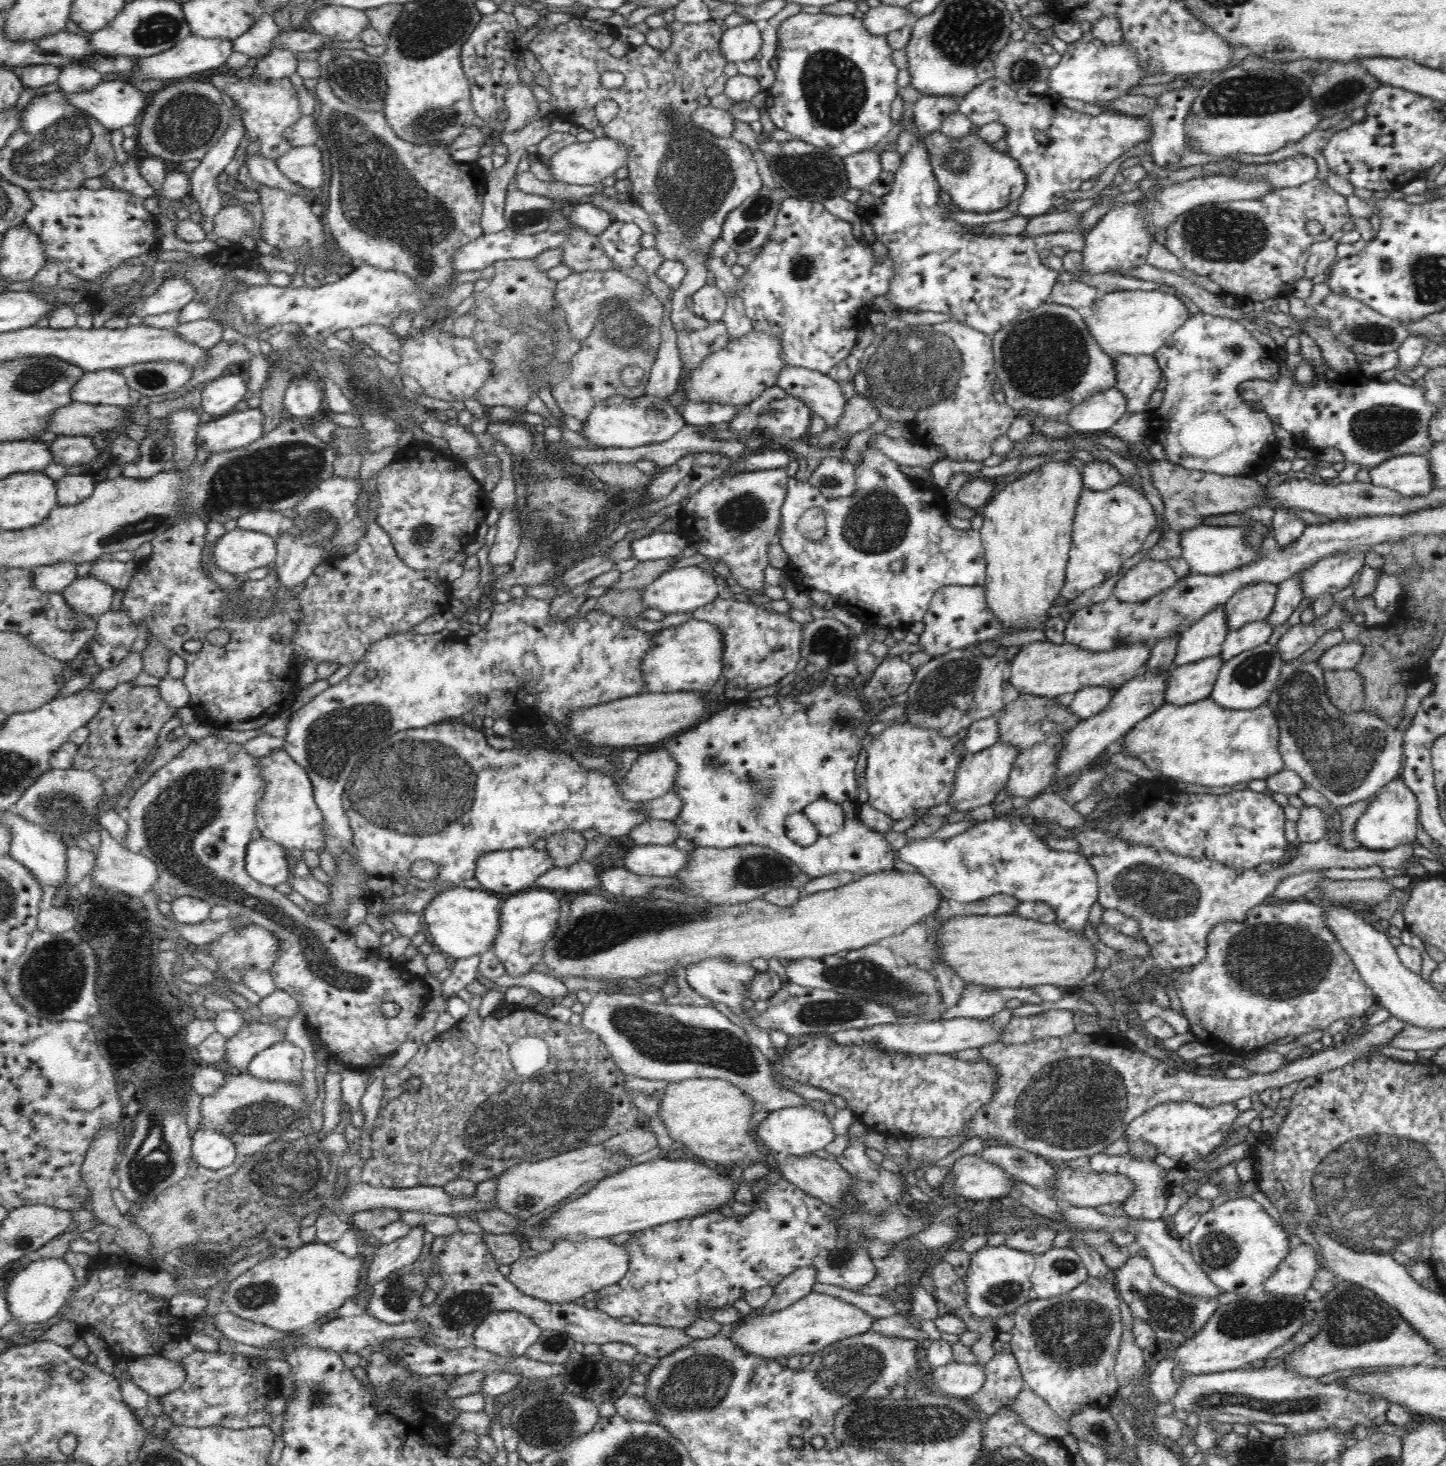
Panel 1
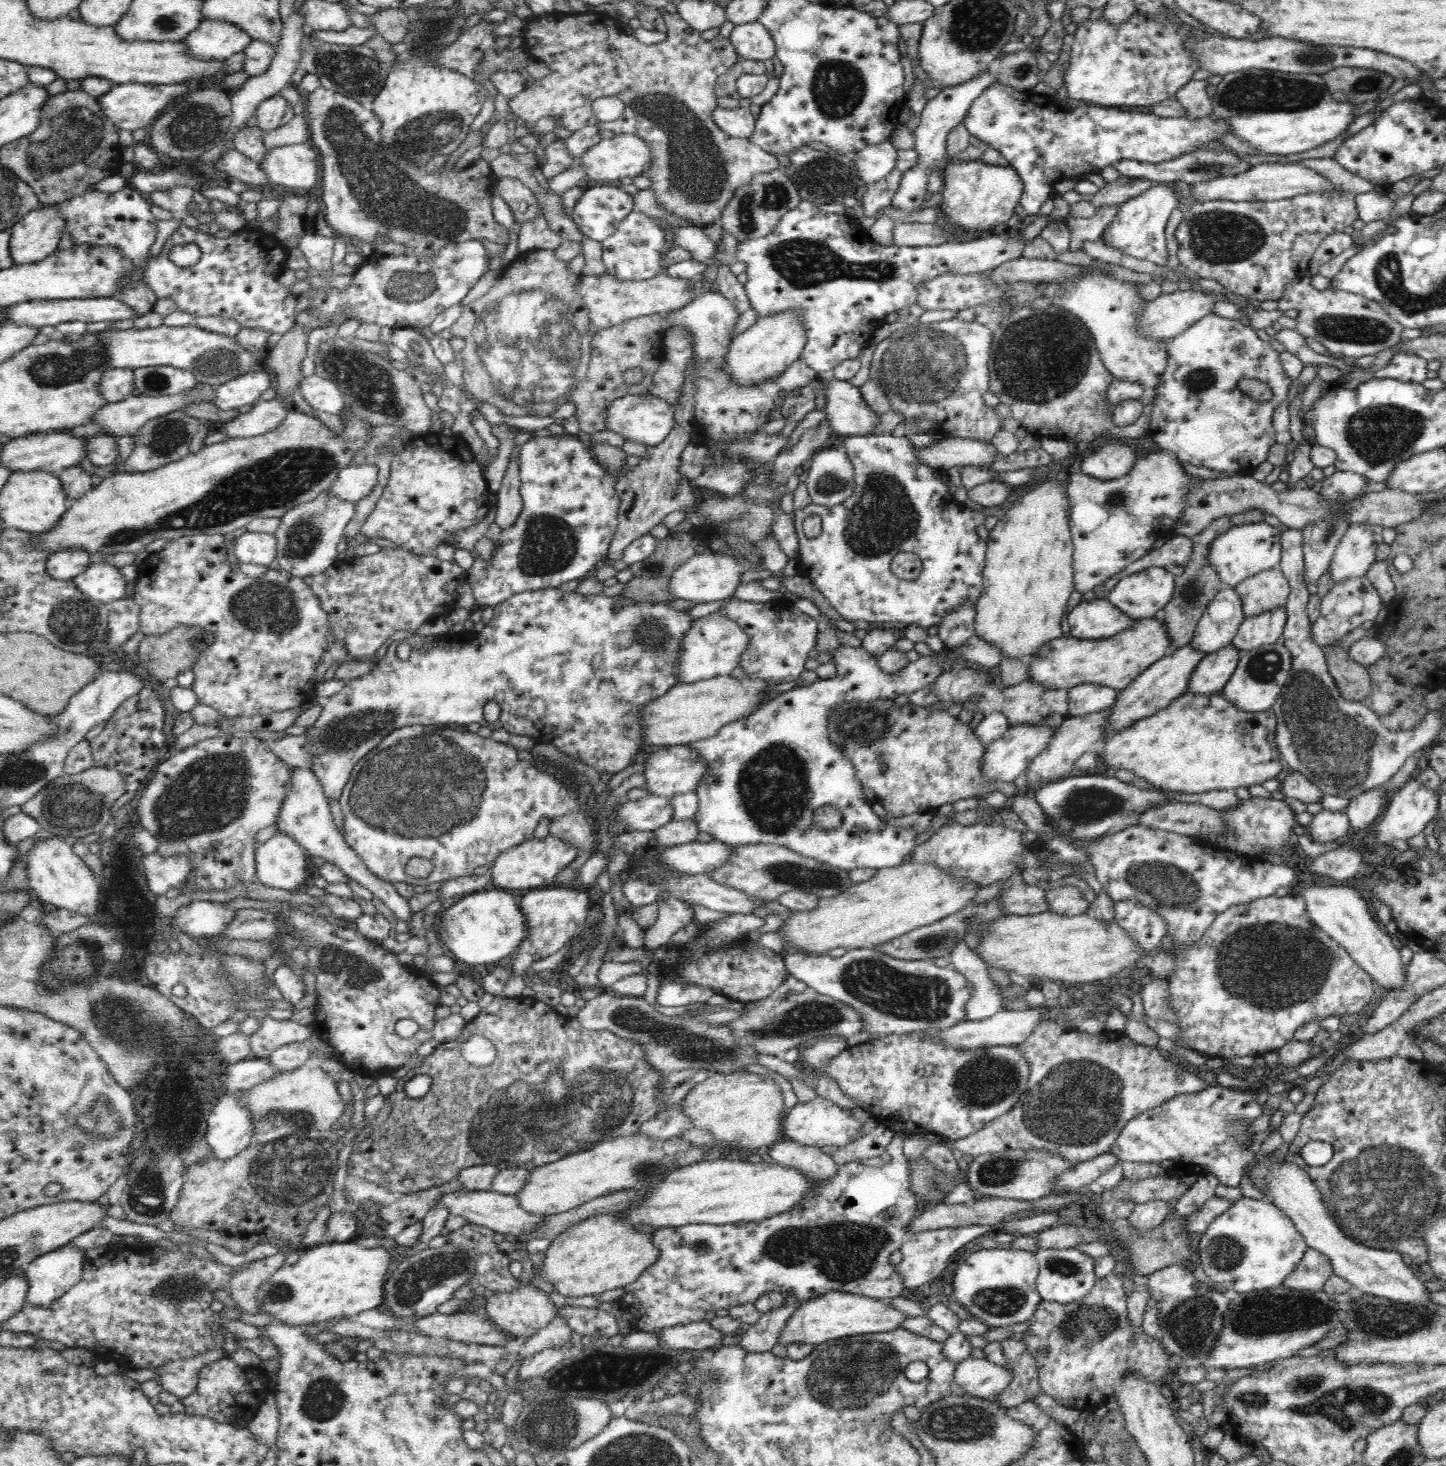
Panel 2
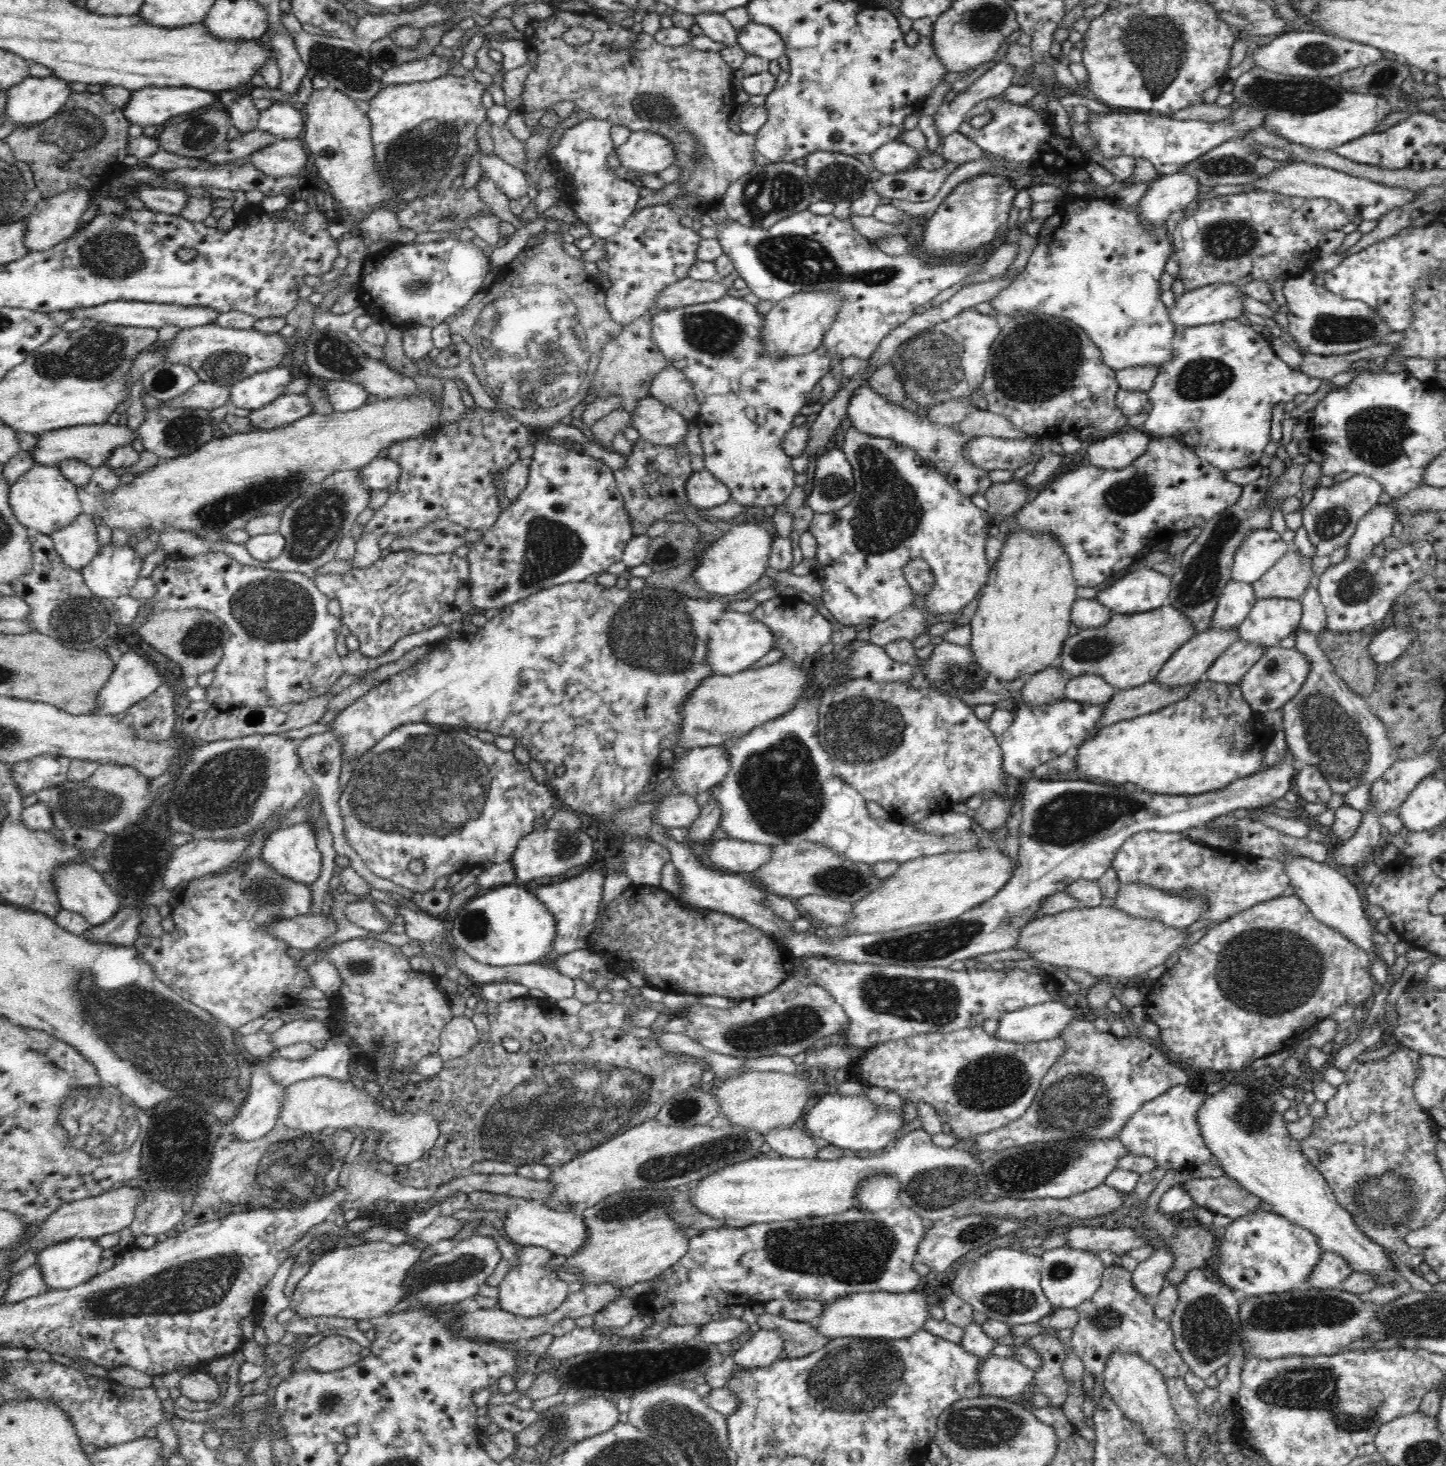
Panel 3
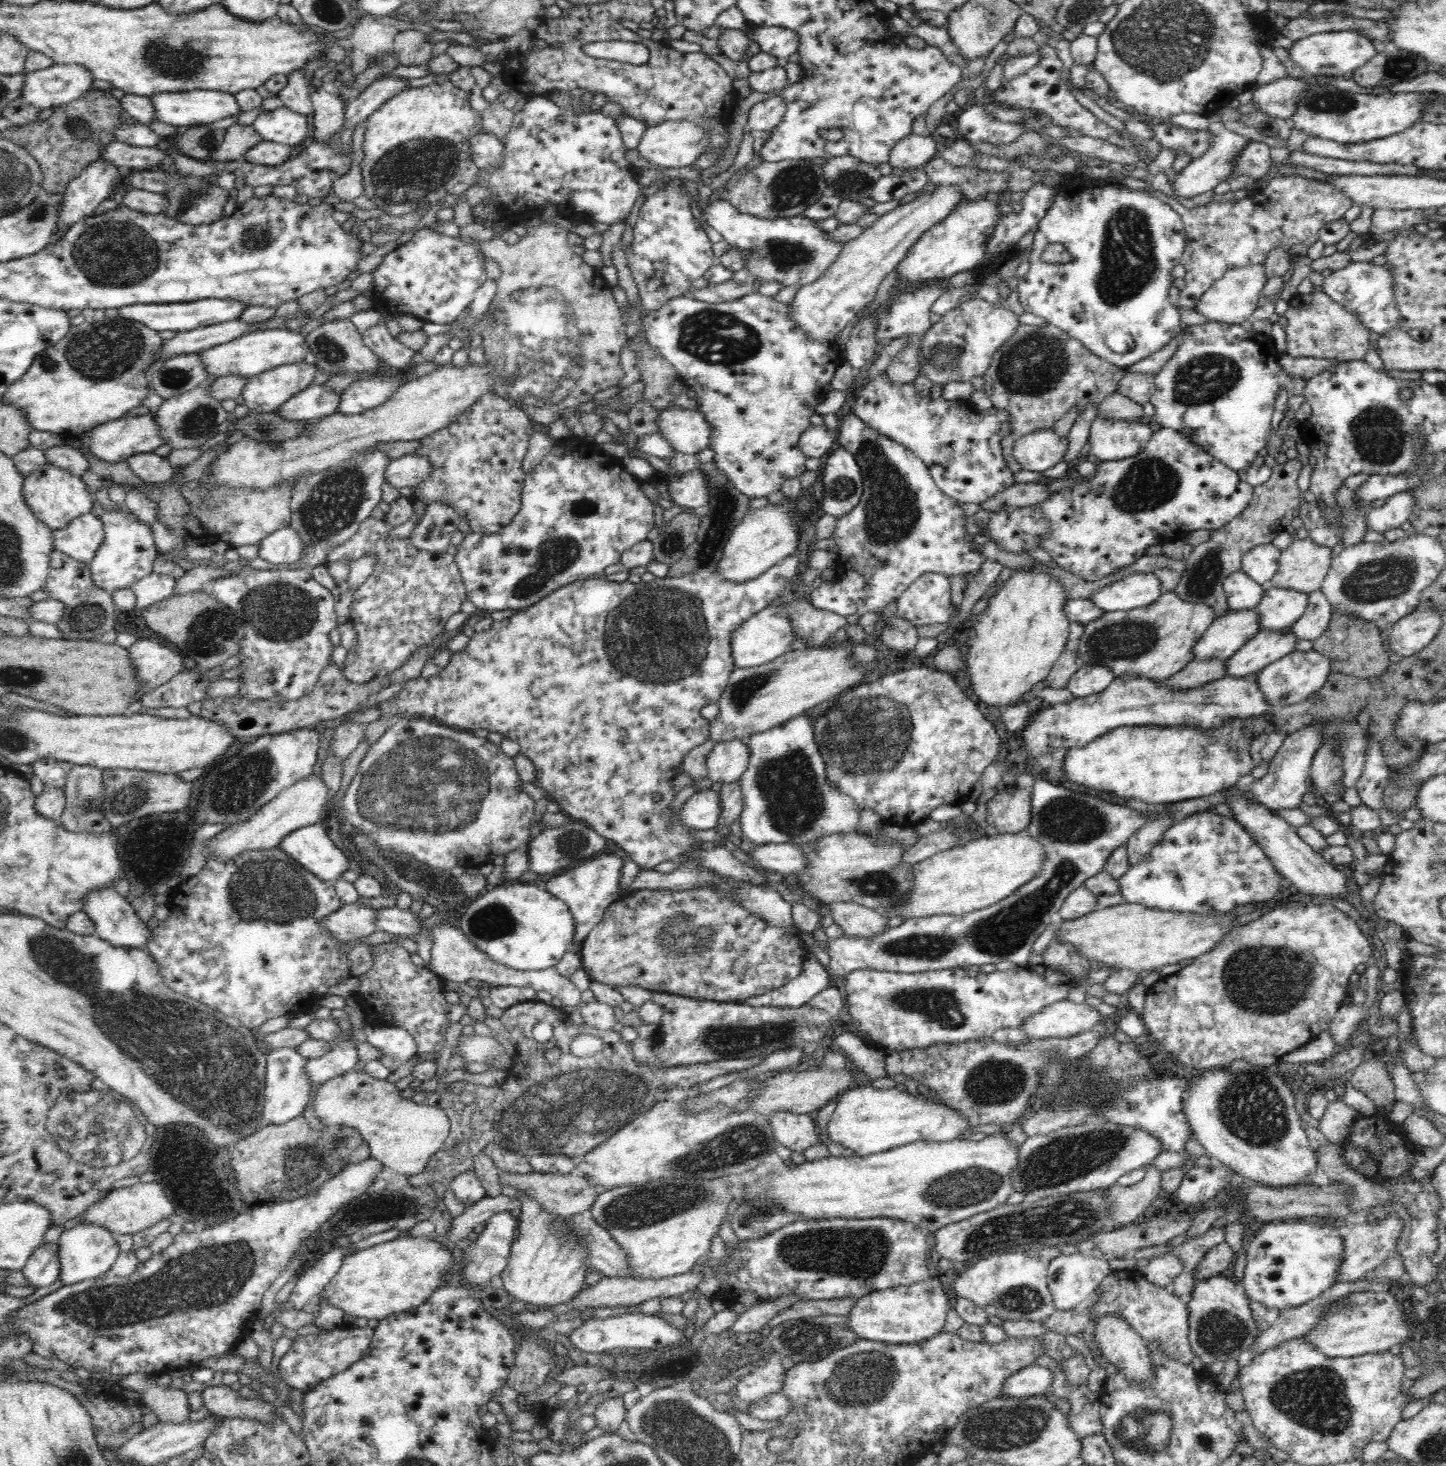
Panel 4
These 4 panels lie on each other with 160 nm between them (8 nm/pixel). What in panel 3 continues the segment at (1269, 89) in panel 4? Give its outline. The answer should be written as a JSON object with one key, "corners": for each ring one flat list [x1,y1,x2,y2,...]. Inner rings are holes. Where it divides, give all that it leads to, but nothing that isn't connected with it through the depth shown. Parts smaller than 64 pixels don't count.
{"corners":[[1242,106,1233,110,1231,117,1220,122,1175,120,1172,116,1165,117,1152,112,1135,113,1113,109,1111,113,1090,111,1086,125,1104,158,1134,156,1137,160,1148,160,1158,173,1166,175,1179,172,1183,164,1196,160,1202,154,1232,138,1245,138,1246,134,1263,125,1265,112,1253,106]]}

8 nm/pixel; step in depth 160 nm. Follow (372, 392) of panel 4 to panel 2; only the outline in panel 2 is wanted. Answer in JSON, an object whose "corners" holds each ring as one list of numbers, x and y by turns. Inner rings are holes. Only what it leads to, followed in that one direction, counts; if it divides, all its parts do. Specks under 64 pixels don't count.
{"corners":[[320,376,303,378,300,382,300,394,313,410,341,416,346,411,346,401,340,389]]}

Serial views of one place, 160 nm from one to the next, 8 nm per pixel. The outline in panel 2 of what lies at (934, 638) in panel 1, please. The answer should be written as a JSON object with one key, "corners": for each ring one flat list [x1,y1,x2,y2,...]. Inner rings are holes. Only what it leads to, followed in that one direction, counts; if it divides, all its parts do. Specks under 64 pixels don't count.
{"corners":[[972,600,962,602,956,610,944,615,938,624,938,636,944,648,955,648,976,635,976,608]]}

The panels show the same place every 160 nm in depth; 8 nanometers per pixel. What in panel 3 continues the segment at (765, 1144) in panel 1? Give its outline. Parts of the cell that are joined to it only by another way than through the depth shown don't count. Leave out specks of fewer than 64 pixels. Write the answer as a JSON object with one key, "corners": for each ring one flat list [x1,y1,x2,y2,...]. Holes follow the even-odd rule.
{"corners":[[819,1094,804,1112,801,1124,805,1131,818,1138,824,1138,830,1145,852,1150,880,1150,894,1141,896,1132,906,1124,901,1119,901,1109,897,1111,881,1111,878,1106,872,1104,864,1094,860,1096,842,1096]]}

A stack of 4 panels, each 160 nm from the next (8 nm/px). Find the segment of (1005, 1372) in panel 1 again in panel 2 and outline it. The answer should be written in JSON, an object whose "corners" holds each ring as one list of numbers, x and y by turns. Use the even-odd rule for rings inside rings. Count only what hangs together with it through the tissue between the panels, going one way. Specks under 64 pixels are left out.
{"corners":[[1008,1339,1000,1341,1002,1353,1008,1361,1006,1370,1012,1373,1010,1384,994,1396,997,1403,1005,1409,1032,1400,1038,1393,1044,1393,1037,1380,1036,1357,1032,1357,1023,1341]]}

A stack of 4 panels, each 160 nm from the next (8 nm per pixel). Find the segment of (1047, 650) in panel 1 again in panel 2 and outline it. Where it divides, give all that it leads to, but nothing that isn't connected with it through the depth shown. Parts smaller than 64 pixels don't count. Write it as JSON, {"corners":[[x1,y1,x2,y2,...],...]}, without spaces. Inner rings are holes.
{"corners":[[1160,615,1133,620,1130,628,1110,638,1086,640,1062,636,1044,642,1028,656,1028,679,1052,690,1070,689,1090,682,1115,688,1119,692,1144,669,1168,654,1170,646,1165,622]]}

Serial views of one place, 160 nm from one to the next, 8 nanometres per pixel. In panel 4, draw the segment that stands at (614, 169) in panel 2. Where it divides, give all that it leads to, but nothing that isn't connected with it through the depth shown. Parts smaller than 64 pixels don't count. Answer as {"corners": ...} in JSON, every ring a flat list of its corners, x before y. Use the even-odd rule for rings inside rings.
{"corners":[[667,121,646,128,637,146,642,158,662,168,690,166,708,148,708,133,688,121]]}

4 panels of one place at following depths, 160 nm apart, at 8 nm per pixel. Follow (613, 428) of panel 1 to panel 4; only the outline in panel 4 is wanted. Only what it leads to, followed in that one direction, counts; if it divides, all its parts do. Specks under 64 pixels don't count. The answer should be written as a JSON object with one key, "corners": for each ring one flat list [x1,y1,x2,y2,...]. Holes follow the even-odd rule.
{"corners":[[664,408,657,414,657,425,659,432,678,452,696,455,709,448,711,428,700,410]]}

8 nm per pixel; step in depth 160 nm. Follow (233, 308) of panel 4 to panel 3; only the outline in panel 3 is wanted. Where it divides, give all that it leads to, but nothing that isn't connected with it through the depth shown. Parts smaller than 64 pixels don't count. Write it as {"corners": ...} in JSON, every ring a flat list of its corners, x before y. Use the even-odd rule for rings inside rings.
{"corners":[[144,301,107,302,95,307,80,307,68,311,74,318,84,321,94,319,98,322,106,322,112,325,135,326,138,328,163,328,166,325,176,325,182,328,196,328,206,324,214,324,214,320,220,314,205,306,176,306,175,304,145,303]]}

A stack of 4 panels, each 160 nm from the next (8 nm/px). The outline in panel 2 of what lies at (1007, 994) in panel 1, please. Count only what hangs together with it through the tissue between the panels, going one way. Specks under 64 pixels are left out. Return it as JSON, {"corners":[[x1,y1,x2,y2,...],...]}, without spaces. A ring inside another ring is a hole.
{"corners":[[958,942,958,946,952,950,950,961,964,975,974,994,970,995,965,1004,968,1020,984,1020,1003,1009,1003,1004,999,1002,999,995,1002,994,1000,986,990,979,990,972,983,958,974,954,966,942]]}

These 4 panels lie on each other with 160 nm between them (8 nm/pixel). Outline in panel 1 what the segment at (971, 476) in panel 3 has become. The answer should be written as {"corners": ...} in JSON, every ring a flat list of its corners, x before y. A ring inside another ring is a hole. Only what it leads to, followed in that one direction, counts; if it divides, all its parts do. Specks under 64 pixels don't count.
{"corners":[[789,365,780,370,776,385,794,399,806,403,810,411,825,420,826,428,833,428,843,418,848,400,844,398,838,381,827,374]]}

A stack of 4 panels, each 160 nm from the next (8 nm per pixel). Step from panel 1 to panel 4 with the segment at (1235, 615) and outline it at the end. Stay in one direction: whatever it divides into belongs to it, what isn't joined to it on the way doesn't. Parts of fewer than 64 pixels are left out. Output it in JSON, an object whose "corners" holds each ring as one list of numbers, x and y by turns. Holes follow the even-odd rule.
{"corners":[[1310,537,1292,541,1281,551,1279,565,1268,587,1288,588,1315,595,1321,587,1332,562,1332,549,1320,546]]}

